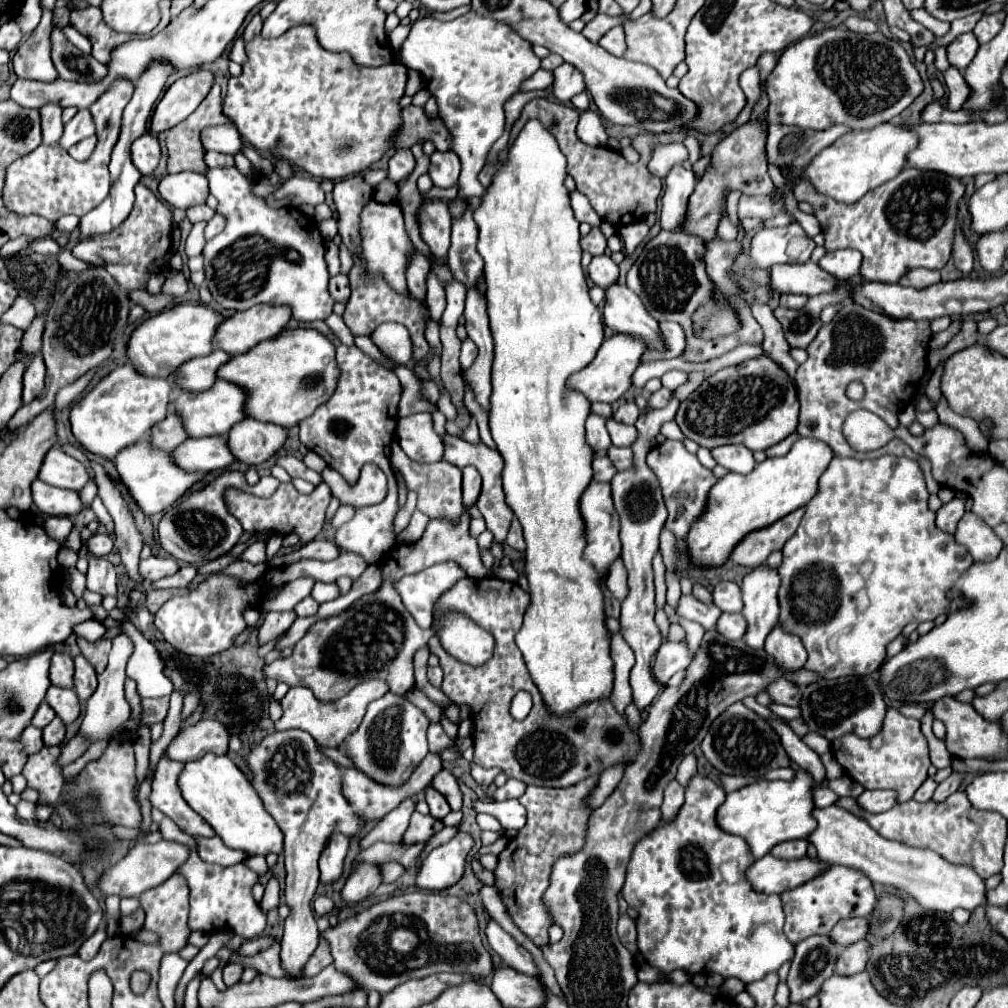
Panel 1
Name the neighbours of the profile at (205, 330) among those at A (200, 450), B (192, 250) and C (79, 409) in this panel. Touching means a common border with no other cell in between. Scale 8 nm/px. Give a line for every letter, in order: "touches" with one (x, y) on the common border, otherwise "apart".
A: apart
B: apart
C: touches (145, 375)

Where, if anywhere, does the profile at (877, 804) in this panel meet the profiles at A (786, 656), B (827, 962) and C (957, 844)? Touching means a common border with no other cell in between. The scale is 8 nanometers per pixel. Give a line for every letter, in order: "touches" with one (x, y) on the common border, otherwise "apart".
A: apart
B: apart
C: touches (873, 812)

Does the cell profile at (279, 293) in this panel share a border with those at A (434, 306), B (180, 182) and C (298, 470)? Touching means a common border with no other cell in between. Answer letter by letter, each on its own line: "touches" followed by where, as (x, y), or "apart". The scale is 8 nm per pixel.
A: apart
B: touches (208, 184)
C: apart

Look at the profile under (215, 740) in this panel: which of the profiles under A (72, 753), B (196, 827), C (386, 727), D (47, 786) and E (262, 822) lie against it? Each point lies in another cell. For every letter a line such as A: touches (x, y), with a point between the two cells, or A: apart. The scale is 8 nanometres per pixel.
A: apart
B: touches (173, 758)
C: apart
D: apart
E: touches (204, 755)

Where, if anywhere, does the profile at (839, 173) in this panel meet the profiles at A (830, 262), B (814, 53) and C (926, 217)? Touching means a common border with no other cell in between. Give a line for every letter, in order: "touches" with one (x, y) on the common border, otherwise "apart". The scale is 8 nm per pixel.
A: apart
B: touches (870, 128)
C: touches (842, 201)

